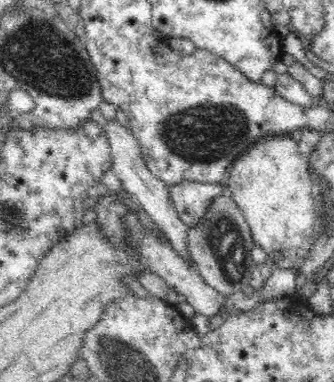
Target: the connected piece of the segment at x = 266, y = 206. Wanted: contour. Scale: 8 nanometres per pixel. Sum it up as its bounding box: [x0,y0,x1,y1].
[225,135,318,269]

